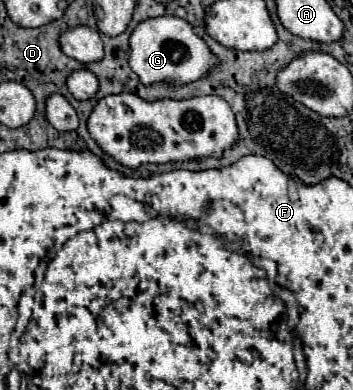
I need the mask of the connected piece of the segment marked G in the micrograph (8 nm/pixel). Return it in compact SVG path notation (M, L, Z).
M152 17L136 25L130 35L130 67L140 77L142 83L172 81L190 83L204 75L216 65L216 55L206 47L206 43L194 33L192 25L180 17Z

